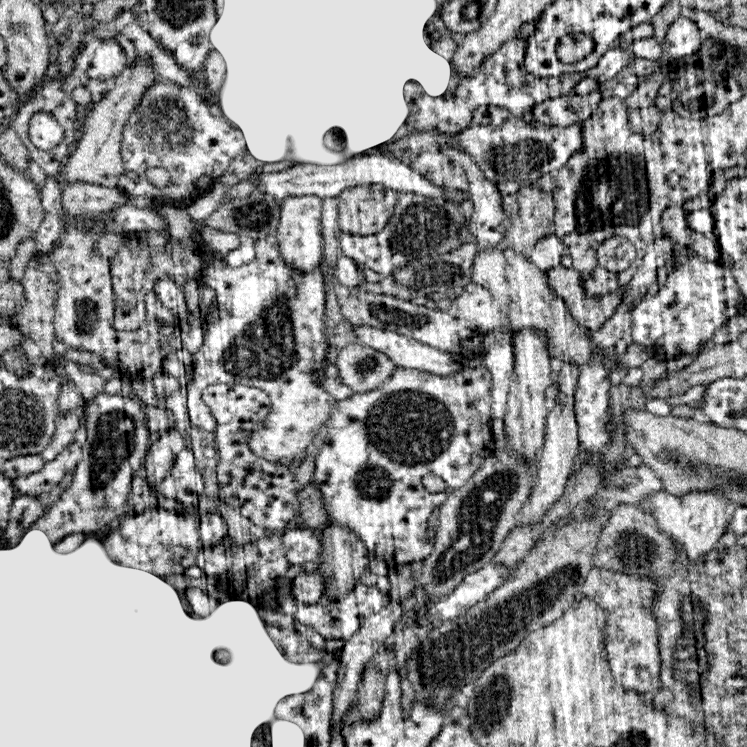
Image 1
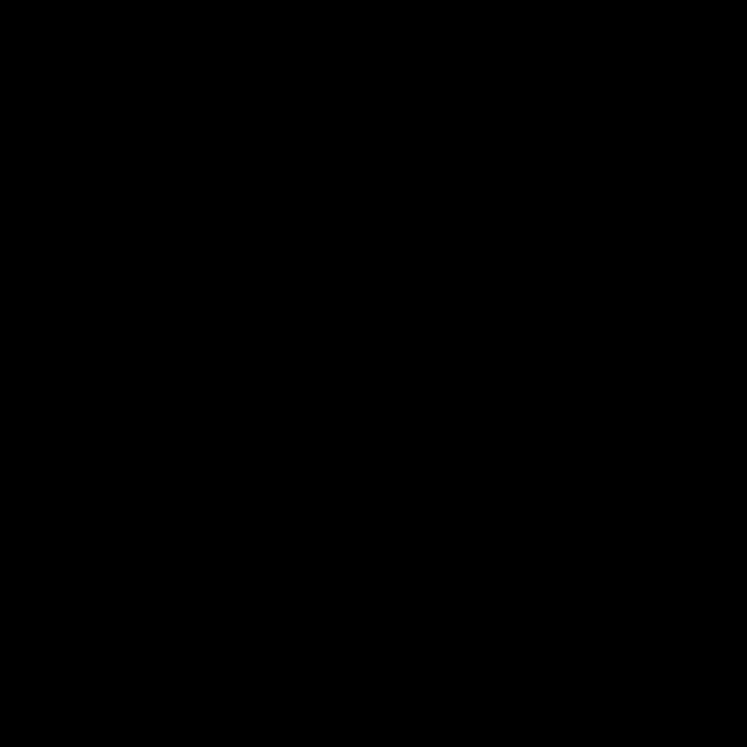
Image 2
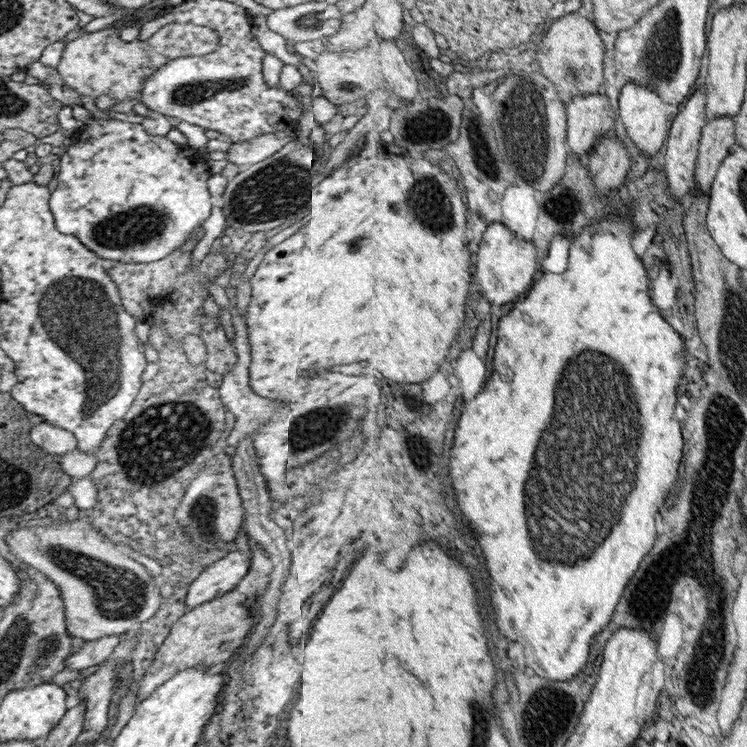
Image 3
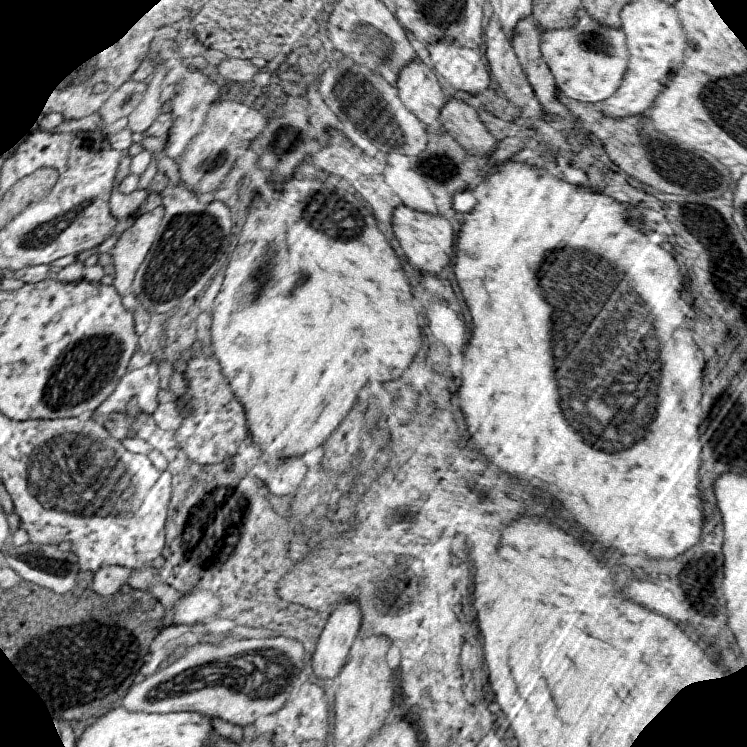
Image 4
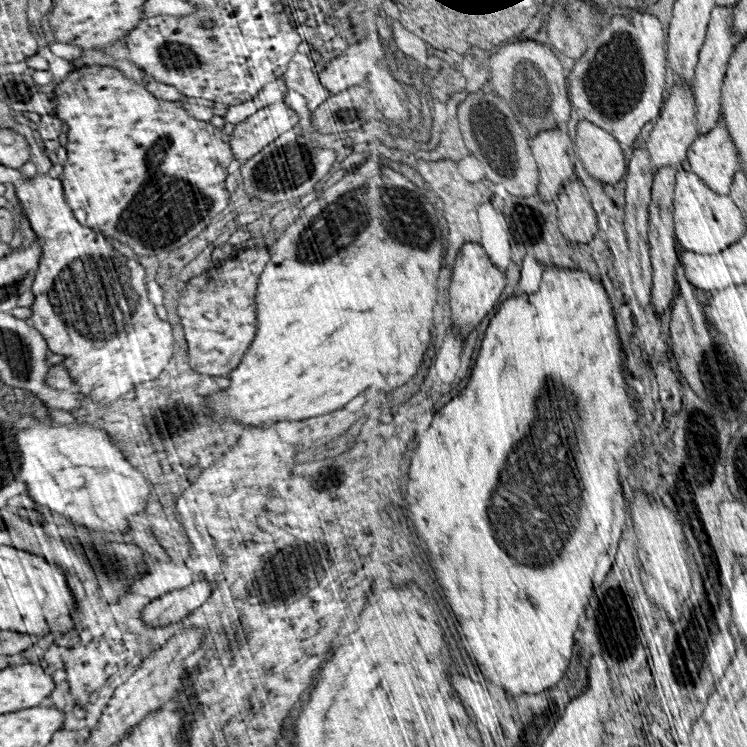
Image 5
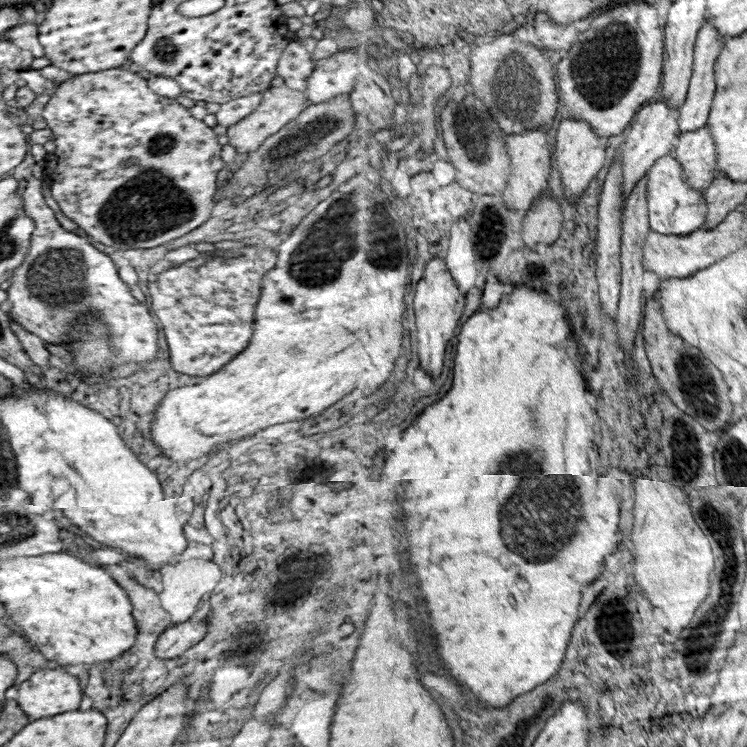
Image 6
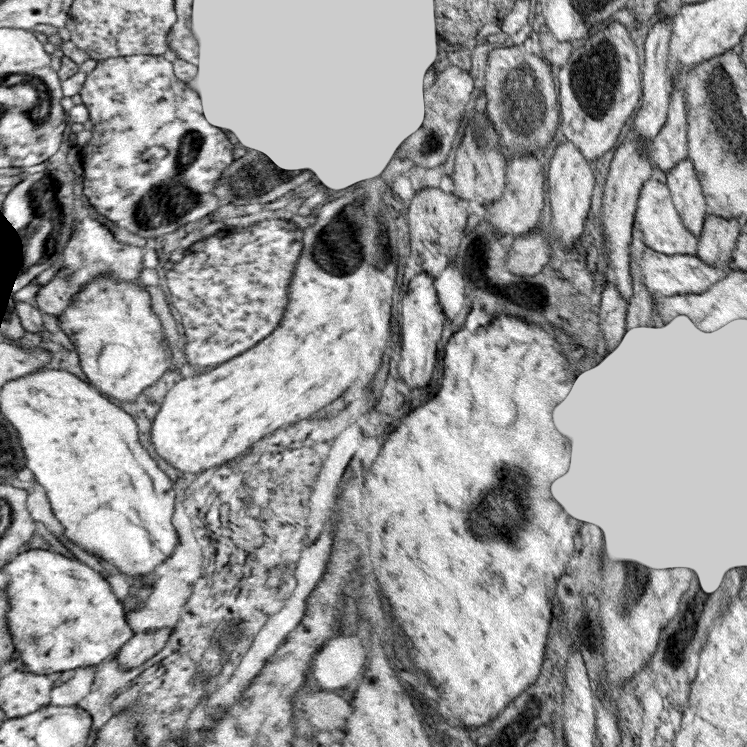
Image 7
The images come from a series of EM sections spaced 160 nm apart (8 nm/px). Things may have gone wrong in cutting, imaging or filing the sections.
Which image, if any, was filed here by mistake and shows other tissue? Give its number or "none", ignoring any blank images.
1

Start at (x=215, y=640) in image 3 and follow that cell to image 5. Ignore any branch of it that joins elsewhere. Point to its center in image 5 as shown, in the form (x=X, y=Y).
(x=156, y=681)

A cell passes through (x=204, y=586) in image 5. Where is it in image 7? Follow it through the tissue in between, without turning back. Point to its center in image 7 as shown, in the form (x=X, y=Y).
(x=143, y=647)

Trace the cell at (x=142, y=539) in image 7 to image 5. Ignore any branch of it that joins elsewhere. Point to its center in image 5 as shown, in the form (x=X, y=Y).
(x=68, y=468)

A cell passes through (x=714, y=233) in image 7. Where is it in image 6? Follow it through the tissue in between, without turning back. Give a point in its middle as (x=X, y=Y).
(x=725, y=196)

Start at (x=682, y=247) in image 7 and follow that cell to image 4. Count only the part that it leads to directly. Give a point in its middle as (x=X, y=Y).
(x=591, y=62)

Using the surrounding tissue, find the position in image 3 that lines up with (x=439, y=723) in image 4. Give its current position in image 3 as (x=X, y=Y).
(x=228, y=718)

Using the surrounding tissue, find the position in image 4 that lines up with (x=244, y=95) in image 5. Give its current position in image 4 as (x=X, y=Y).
(x=102, y=225)

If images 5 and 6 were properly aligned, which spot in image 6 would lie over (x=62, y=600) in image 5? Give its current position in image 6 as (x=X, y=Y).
(x=101, y=609)

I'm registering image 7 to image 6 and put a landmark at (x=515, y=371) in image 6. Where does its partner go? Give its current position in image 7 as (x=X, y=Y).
(x=517, y=377)

